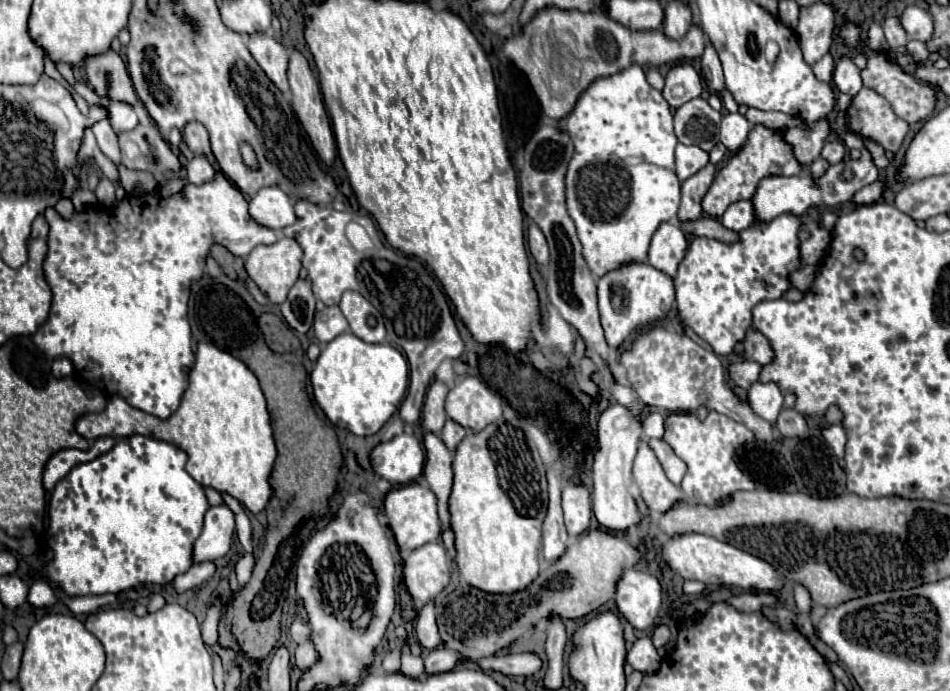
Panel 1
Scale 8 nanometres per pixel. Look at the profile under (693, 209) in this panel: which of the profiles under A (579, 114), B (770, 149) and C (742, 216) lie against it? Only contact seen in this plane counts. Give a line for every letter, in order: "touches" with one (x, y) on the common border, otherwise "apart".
A: touches (679, 201)
B: touches (707, 190)
C: apart

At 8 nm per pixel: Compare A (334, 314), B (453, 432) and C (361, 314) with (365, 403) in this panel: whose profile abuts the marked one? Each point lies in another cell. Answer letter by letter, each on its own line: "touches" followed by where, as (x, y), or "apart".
A: touches (334, 338)
B: apart
C: touches (366, 341)

